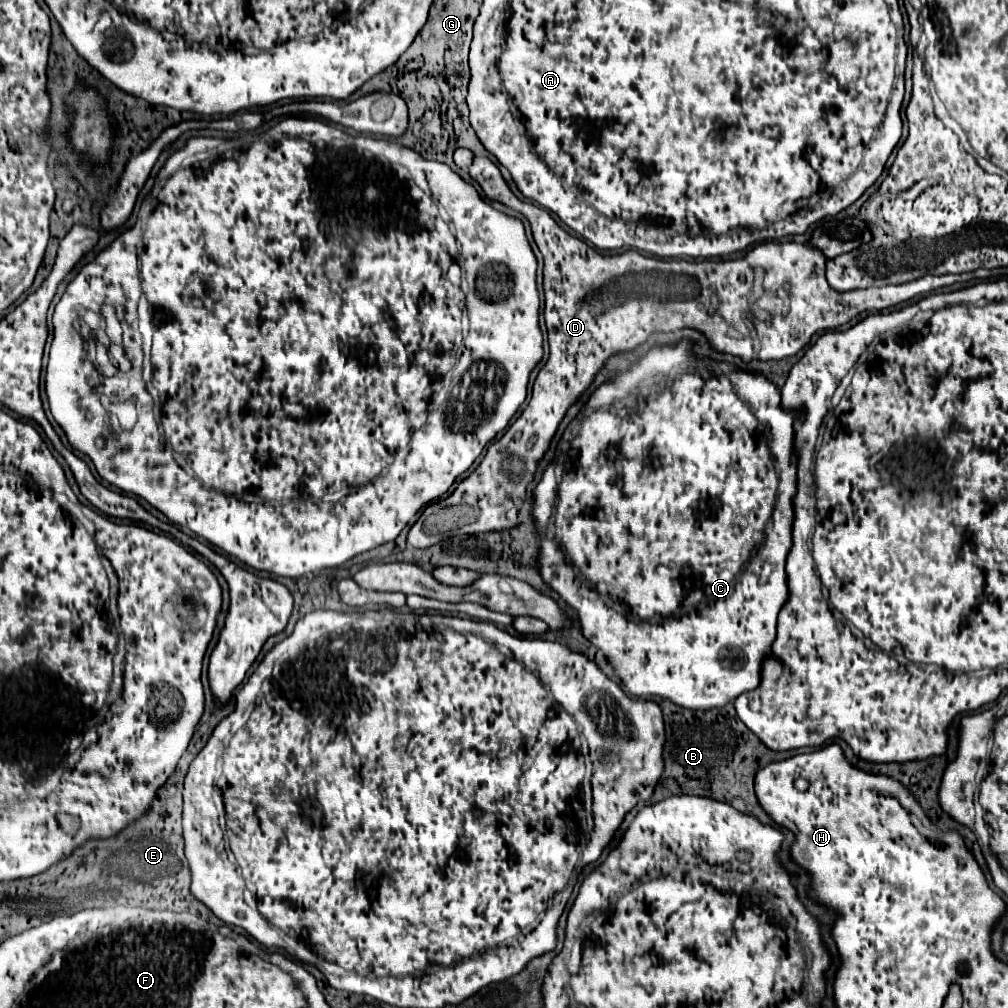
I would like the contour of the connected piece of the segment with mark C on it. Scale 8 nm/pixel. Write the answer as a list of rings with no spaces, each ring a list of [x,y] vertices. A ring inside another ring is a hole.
[[[682,342],[682,344],[678,344],[678,346],[674,346],[674,348],[670,348],[670,346],[664,346],[664,348],[652,348],[652,350],[650,350],[650,352],[648,352],[648,354],[646,354],[646,356],[644,356],[644,358],[642,358],[642,360],[640,360],[640,362],[638,362],[638,364],[634,364],[634,366],[632,366],[632,368],[630,368],[630,370],[626,370],[626,372],[622,372],[622,374],[620,374],[620,376],[615,376],[615,377],[614,377],[614,380],[613,380],[613,379],[612,379],[612,382],[610,382],[610,384],[602,384],[602,386],[600,386],[600,388],[598,388],[598,390],[596,390],[596,392],[594,392],[594,394],[592,394],[592,398],[590,398],[590,400],[588,400],[588,404],[586,404],[586,406],[583,406],[583,407],[582,407],[582,408],[581,408],[581,410],[580,410],[580,416],[578,416],[578,418],[576,418],[576,420],[574,420],[574,422],[576,422],[576,424],[578,424],[578,434],[576,434],[576,438],[574,438],[574,440],[572,440],[572,442],[570,442],[570,450],[568,450],[568,452],[564,452],[564,454],[558,454],[558,456],[556,456],[556,468],[554,468],[554,462],[552,462],[552,464],[550,464],[550,466],[548,466],[548,468],[546,468],[546,472],[544,472],[544,476],[542,476],[542,480],[540,480],[540,484],[538,484],[538,488],[536,488],[536,490],[534,490],[534,518],[536,518],[536,520],[538,520],[538,524],[540,524],[540,526],[542,526],[542,523],[544,523],[544,525],[545,525],[545,526],[542,526],[542,532],[544,532],[544,528],[546,528],[546,527],[547,527],[547,526],[548,526],[548,525],[549,525],[549,523],[550,523],[550,520],[551,520],[551,517],[552,517],[552,514],[553,514],[553,509],[554,509],[554,507],[555,507],[555,504],[556,504],[556,478],[558,478],[558,482],[560,482],[560,490],[558,490],[558,504],[556,504],[556,534],[554,534],[554,539],[552,539],[552,540],[542,540],[542,542],[540,542],[540,574],[542,574],[542,578],[544,578],[544,582],[546,582],[546,584],[548,584],[548,586],[550,586],[550,588],[554,588],[554,590],[556,590],[556,592],[558,592],[558,594],[560,594],[560,596],[562,596],[562,598],[564,598],[564,600],[566,600],[566,602],[568,602],[568,604],[570,604],[570,606],[572,606],[572,608],[576,608],[576,612],[578,612],[578,618],[580,618],[580,624],[582,624],[582,632],[584,632],[584,636],[586,636],[586,638],[588,638],[588,640],[590,640],[590,642],[592,642],[592,644],[594,644],[594,646],[596,646],[596,648],[600,648],[600,650],[602,650],[602,652],[604,652],[604,656],[606,656],[606,658],[608,658],[608,660],[610,660],[610,664],[612,664],[612,668],[614,668],[614,670],[616,670],[616,672],[618,672],[618,676],[620,676],[620,678],[622,678],[622,682],[624,682],[624,684],[626,684],[626,690],[628,690],[628,692],[630,692],[630,694],[636,694],[636,696],[644,696],[644,698],[648,698],[648,696],[662,696],[662,698],[670,698],[670,700],[672,700],[672,702],[674,702],[674,704],[678,704],[678,706],[684,706],[684,708],[690,708],[690,710],[710,710],[710,708],[718,708],[718,706],[724,706],[724,704],[728,704],[728,702],[732,702],[732,700],[734,700],[734,698],[736,698],[736,696],[740,696],[740,694],[742,694],[742,692],[748,692],[748,690],[752,690],[752,688],[756,688],[756,686],[758,686],[758,684],[760,684],[760,666],[762,666],[762,660],[764,660],[764,658],[766,658],[766,656],[768,656],[768,654],[770,654],[770,646],[772,646],[772,642],[774,642],[774,636],[776,636],[776,618],[778,618],[778,612],[780,612],[780,608],[782,608],[782,606],[784,606],[784,602],[786,602],[786,600],[788,600],[788,586],[786,586],[786,572],[784,572],[784,564],[786,564],[786,554],[788,554],[788,550],[790,550],[790,546],[792,546],[792,516],[794,516],[794,510],[792,510],[792,498],[794,498],[794,494],[796,494],[796,462],[794,462],[794,416],[792,416],[792,414],[788,414],[788,412],[784,412],[784,410],[782,410],[782,408],[780,408],[780,392],[778,392],[778,388],[776,388],[776,386],[774,386],[774,384],[772,384],[772,382],[768,382],[768,380],[766,380],[766,378],[764,378],[764,376],[760,376],[760,374],[746,374],[746,372],[742,372],[742,370],[738,370],[738,368],[736,368],[736,366],[732,366],[732,364],[726,364],[726,362],[720,362],[720,364],[718,364],[718,362],[712,362],[712,360],[706,360],[706,364],[704,364],[704,362],[690,362],[690,360],[688,360],[688,344],[686,344],[686,342]],[[758,422],[764,422],[764,426],[768,426],[768,446],[764,446],[764,438],[762,438],[762,430],[760,430],[760,424],[758,424]],[[772,458],[774,458],[774,462],[776,462],[776,474],[780,474],[780,470],[788,470],[788,474],[780,474],[780,490],[778,490],[778,496],[776,496],[776,488],[778,488],[778,476],[776,476],[776,474],[774,474],[774,466],[772,466]]]

